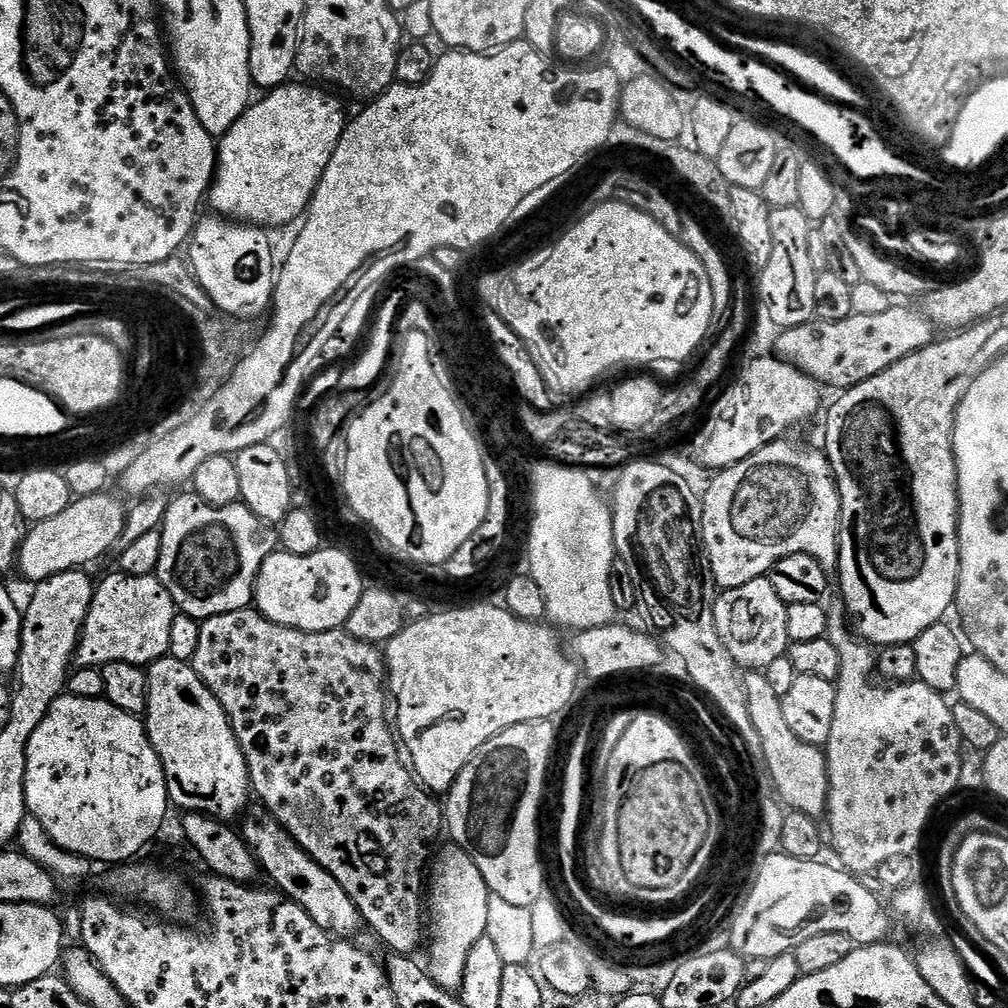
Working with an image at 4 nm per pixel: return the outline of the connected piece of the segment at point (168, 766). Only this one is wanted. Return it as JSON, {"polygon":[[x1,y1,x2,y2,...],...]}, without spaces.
{"polygon":[[166,655,147,665,146,671,146,727,164,767,169,801,184,812,201,812,219,820,239,821,249,807,248,796,250,800,253,795,252,779,248,776,248,760,242,754,218,698,210,694,187,660]]}

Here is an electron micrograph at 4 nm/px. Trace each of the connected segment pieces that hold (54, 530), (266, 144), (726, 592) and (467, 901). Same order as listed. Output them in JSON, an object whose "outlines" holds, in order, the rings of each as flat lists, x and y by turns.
{"outlines":[[[103,491,73,499,58,518,35,521,24,535,20,547,18,572,31,582,39,582,54,578,54,574,83,569,88,566,84,564,92,564,102,559,112,547,115,549,124,529,126,504,118,497,108,495,107,491]],[[299,83,281,84,279,88,261,95,264,97,260,101,257,99,249,103,242,118,238,118,238,122,230,126,225,136,219,137,216,175,212,177,210,189,211,211,216,216,269,230,282,227,299,215,307,213,318,182,322,174,326,174,326,166,330,166,334,150,338,150,338,142,344,133,346,119,344,120,344,108,340,105,339,95,320,86,309,87,307,83]],[[759,576,746,586,723,589,717,595,714,620,718,626,718,638,730,652,730,658,744,670,766,670,770,662,786,655,790,643,790,626,786,626,788,605,778,598,768,576]],[[453,844,442,848,433,859,428,880,428,938,432,940,428,969,438,986,456,992,464,981,470,950,486,935,491,892,464,850]]]}

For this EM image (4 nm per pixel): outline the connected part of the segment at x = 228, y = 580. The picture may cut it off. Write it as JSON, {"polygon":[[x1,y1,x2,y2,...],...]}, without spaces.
{"polygon":[[184,490,173,496,176,497,168,500,164,522,159,529,162,558,158,558,154,574,162,586,170,590,170,598,174,598,177,609,183,615,203,622,211,616,249,607,256,594,256,579,262,570,262,562,274,548,273,533,272,536,268,533,271,532,269,525,258,519,242,502,230,506,210,506,192,490]]}

